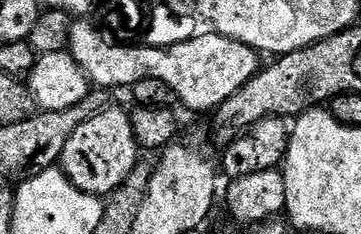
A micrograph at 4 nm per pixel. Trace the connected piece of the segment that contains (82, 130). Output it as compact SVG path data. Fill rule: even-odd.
M113 105L106 106L95 117L83 121L75 133L71 133L71 141L67 141L67 149L63 149L59 166L71 182L83 193L98 197L108 197L131 173L139 158L139 148L135 141L135 133L131 129L130 112L120 111Z

